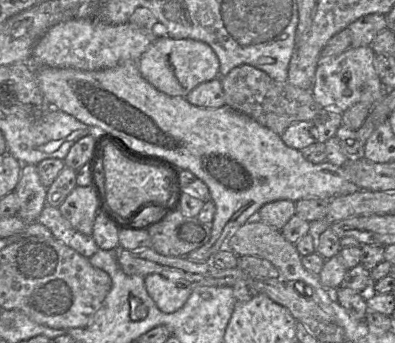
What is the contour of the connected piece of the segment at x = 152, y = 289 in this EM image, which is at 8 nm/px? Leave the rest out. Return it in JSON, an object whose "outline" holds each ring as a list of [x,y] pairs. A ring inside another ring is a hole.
{"outline":[[[159,273],[144,278],[149,296],[164,313],[181,309],[189,299],[194,285],[182,277],[166,277]]]}

